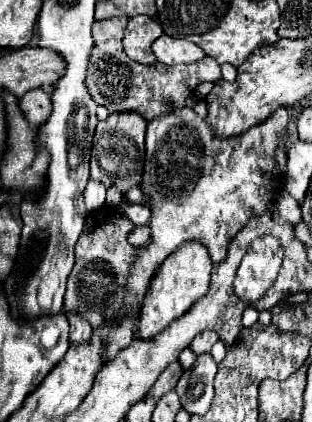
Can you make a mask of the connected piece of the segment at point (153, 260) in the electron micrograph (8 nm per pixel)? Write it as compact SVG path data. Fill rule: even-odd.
M191 108L161 114L147 124L145 166L139 188L149 198L151 238L131 264L121 308L123 316L141 308L155 270L183 242L197 240L207 246L213 262L223 262L231 238L249 222L251 216L259 216L257 208L261 208L261 214L267 210L267 192L271 182L267 170L275 166L273 152L279 138L283 134L287 136L287 124L287 110L279 108L261 126L253 126L249 132L225 140L225 152L227 148L231 152L225 170L219 160L223 154L223 140L217 140L213 128Z

